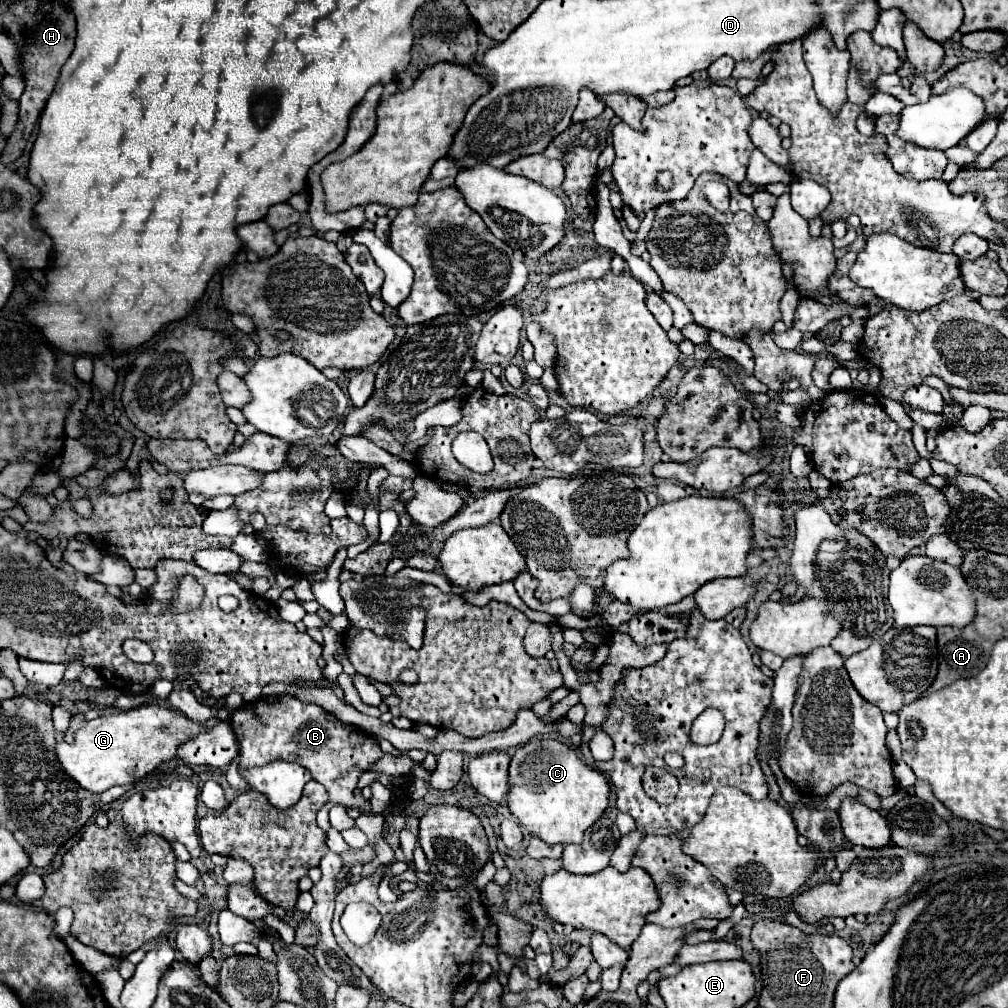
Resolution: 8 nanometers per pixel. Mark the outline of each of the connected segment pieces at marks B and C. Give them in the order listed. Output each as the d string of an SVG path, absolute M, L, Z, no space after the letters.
M276 695L244 703L232 715L232 729L240 743L240 767L262 767L274 759L298 763L312 773L314 781L328 789L330 801L358 809L362 815L372 813L370 801L354 795L360 775L370 771L382 757L378 741L364 729L346 725L320 705L304 703L294 695Z
M544 737L532 739L516 749L510 763L510 791L506 795L512 815L546 843L582 843L584 831L592 827L608 807L608 779L588 767L574 747Z

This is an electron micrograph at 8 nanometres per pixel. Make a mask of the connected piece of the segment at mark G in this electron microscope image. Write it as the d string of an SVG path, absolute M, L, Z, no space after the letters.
M142 705L138 709L108 713L100 719L88 721L76 733L72 745L66 741L56 745L56 755L62 769L78 785L92 793L102 793L114 785L134 783L152 773L162 763L174 759L178 747L204 729L206 723L196 723L180 711L160 705Z

